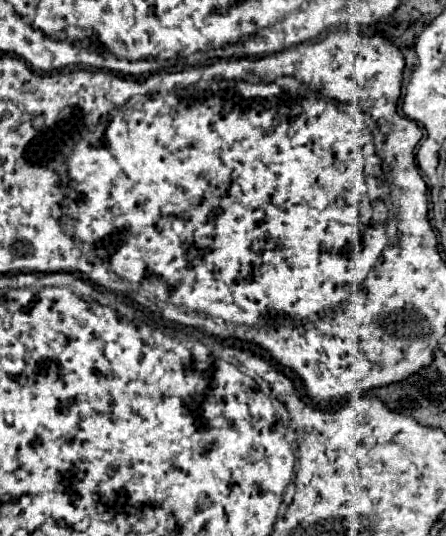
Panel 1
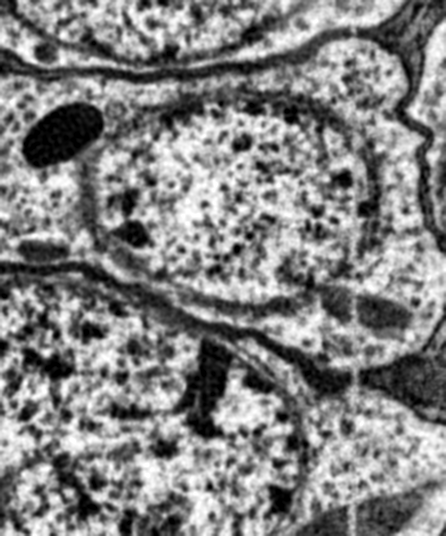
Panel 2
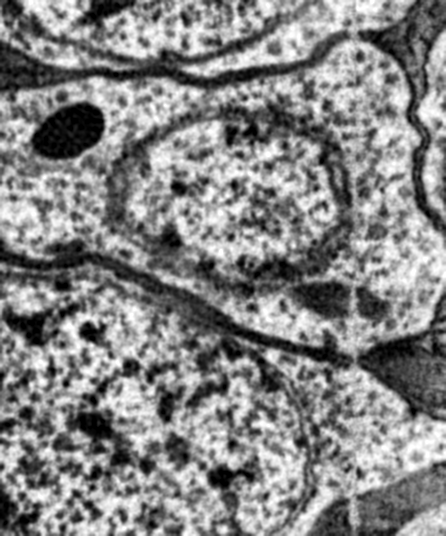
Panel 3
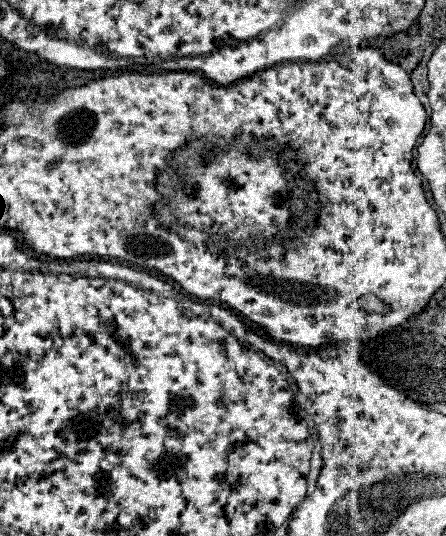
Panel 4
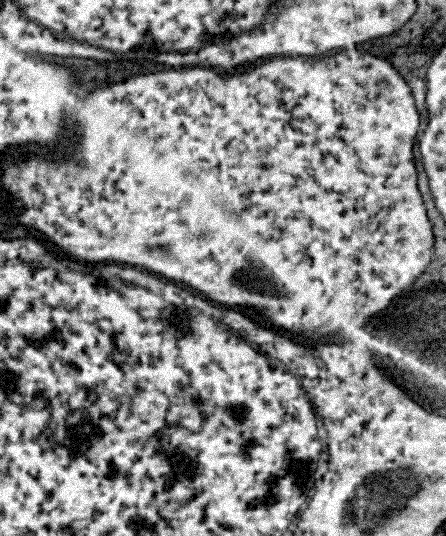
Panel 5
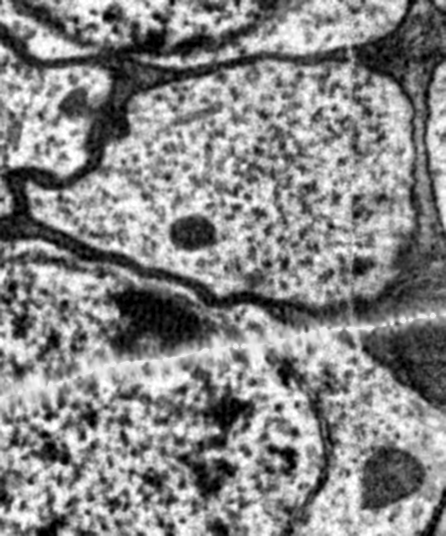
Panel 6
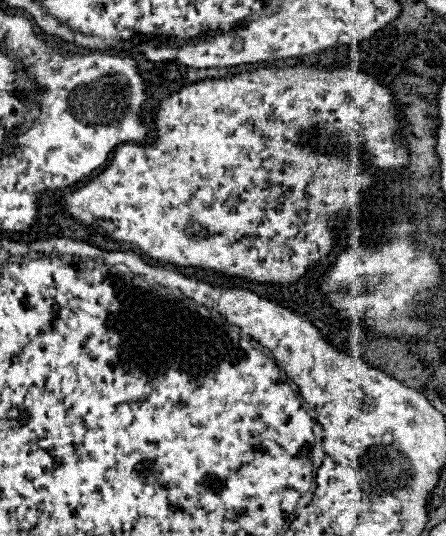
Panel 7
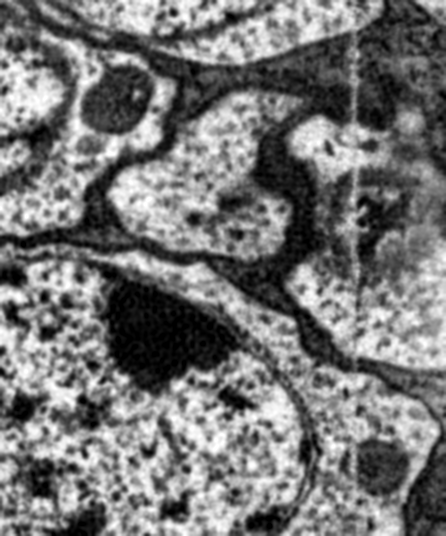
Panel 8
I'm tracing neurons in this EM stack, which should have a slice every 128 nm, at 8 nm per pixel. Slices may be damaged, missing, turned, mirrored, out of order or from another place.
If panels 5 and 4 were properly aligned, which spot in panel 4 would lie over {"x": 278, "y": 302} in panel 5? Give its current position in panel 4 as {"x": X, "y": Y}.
{"x": 274, "y": 300}

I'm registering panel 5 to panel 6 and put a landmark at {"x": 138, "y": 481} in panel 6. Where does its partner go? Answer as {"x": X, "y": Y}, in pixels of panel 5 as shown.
{"x": 138, "y": 485}

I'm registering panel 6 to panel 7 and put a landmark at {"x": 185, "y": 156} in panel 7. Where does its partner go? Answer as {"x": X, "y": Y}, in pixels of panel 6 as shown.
{"x": 181, "y": 157}

